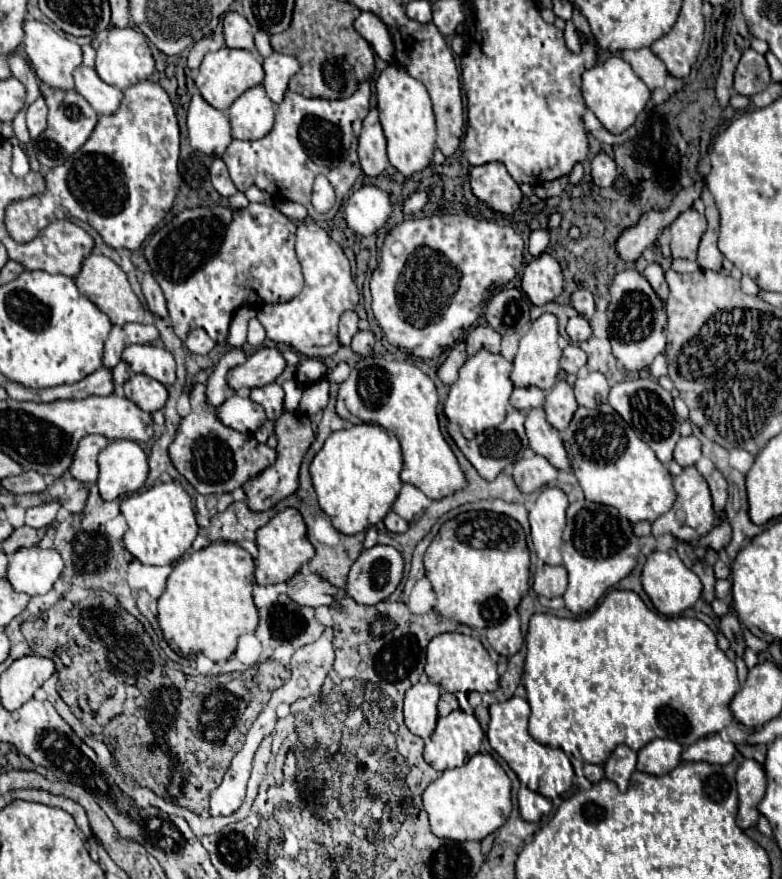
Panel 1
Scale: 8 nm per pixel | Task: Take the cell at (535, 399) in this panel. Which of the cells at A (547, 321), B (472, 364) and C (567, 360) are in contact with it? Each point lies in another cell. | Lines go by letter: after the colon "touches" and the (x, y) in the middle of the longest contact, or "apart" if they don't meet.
A: touches (529, 386)
B: touches (509, 397)
C: apart

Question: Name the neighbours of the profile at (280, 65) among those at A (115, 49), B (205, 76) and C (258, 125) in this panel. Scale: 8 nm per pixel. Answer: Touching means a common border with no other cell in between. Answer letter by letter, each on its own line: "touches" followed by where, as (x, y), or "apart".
A: apart
B: touches (263, 71)
C: touches (267, 95)

